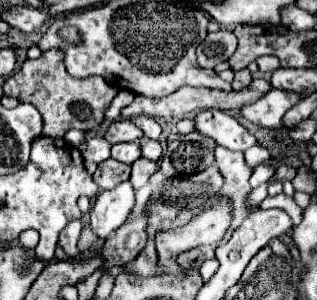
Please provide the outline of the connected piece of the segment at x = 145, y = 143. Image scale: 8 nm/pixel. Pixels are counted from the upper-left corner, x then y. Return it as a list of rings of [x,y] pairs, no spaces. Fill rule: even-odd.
[[[141,137],[139,143],[141,143],[143,157],[147,157],[147,159],[151,159],[151,161],[157,161],[157,159],[161,157],[161,145],[159,145],[159,141],[153,141],[153,139],[149,139],[149,137]]]

